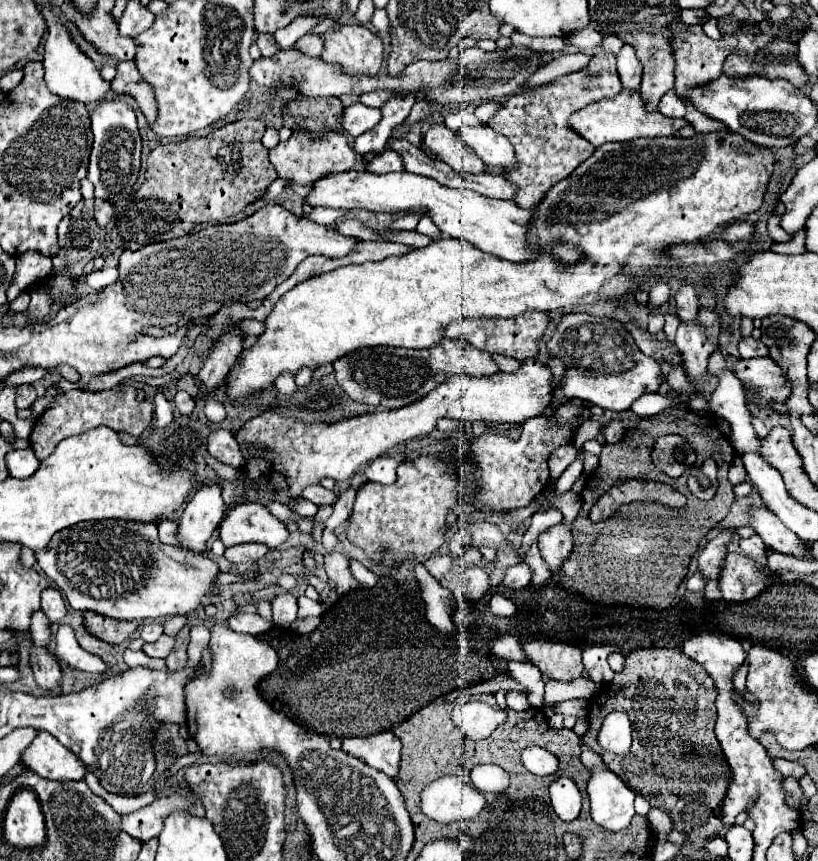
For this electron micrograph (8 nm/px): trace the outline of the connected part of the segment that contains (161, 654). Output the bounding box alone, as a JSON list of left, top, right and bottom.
[142,634,174,658]

